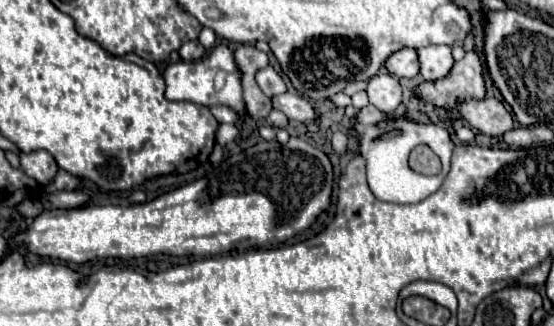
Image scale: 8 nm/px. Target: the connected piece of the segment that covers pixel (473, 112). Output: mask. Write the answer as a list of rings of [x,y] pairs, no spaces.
[[[481,99],[481,101],[461,101],[459,111],[463,119],[485,135],[499,137],[513,129],[513,115],[507,105],[499,99]]]

